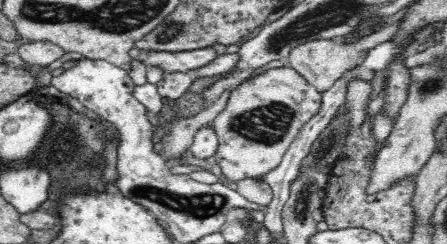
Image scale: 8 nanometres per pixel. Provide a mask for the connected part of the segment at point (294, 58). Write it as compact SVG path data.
M398 22L384 26L378 32L366 35L366 37L352 44L335 39L306 41L306 43L301 43L294 49L291 49L285 61L290 68L295 69L309 84L312 84L318 92L324 93L324 91L332 88L332 85L336 83L337 79L342 77L343 73L360 65L369 49L380 45L382 42L390 41L396 31L398 31Z

